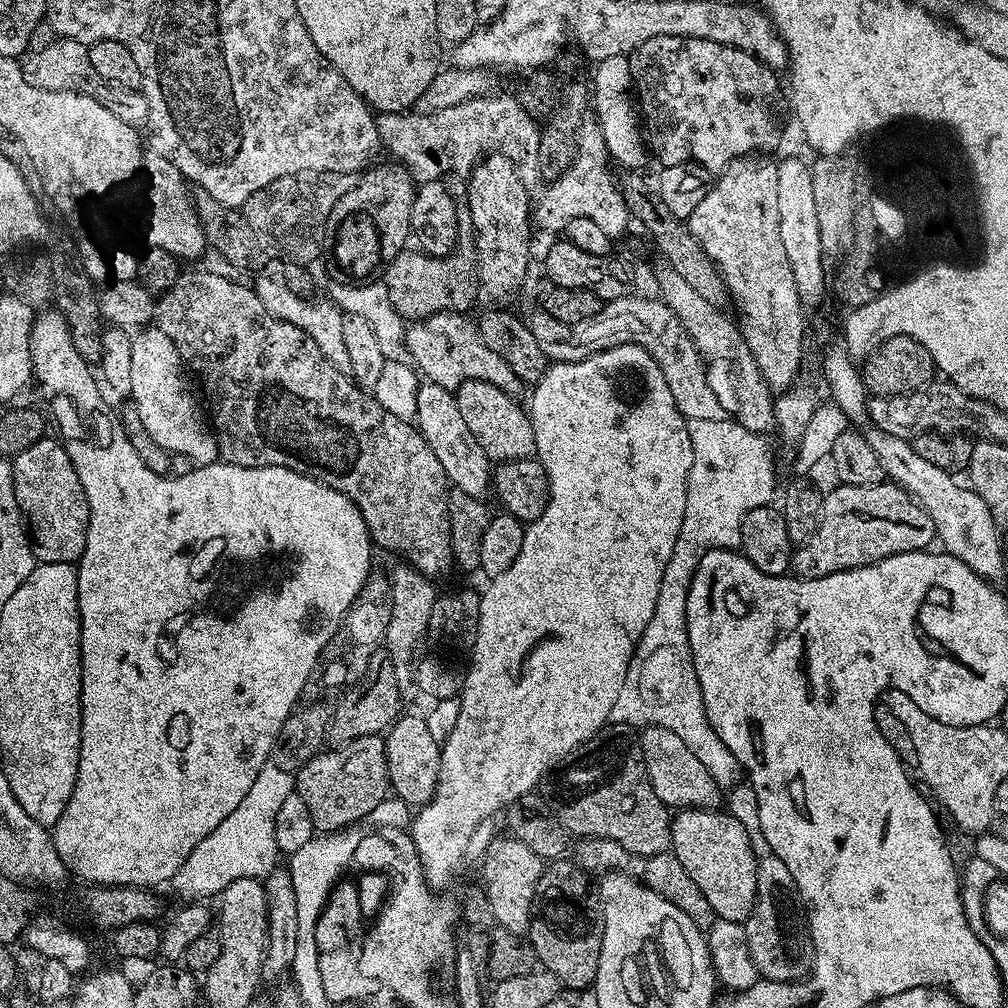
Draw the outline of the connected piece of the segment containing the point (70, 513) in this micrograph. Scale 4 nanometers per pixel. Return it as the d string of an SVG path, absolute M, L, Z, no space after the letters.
M45 438L15 453L11 463L17 506L30 529L35 559L42 564L75 565L86 546L88 503L70 454L59 439Z

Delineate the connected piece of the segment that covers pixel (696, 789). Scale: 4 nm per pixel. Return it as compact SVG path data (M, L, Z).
M657 724L645 727L639 733L640 757L644 760L644 774L648 777L648 785L652 792L658 794L663 804L676 810L685 808L719 809L722 804L722 789L714 782L710 770L690 754L690 746L674 734L674 730L666 730Z

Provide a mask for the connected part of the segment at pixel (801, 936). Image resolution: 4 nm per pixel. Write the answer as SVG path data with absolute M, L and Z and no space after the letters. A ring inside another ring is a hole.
M761 856L756 861L756 901L754 910L744 921L744 938L748 941L750 958L757 973L766 980L791 980L800 982L812 971L812 935L808 929L808 917L800 902L800 891L782 858Z

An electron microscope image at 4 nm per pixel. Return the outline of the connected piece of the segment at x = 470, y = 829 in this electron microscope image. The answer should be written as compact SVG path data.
M630 344L614 346L610 350L595 352L585 360L553 363L545 367L544 376L535 381L532 392L532 405L526 411L534 426L535 459L540 461L544 473L548 475L548 505L537 520L525 527L522 538L522 550L518 558L502 574L491 577L487 582L488 589L483 589L480 597L480 617L478 634L470 649L472 661L468 664L468 673L462 676L462 687L458 697L460 709L458 722L442 741L440 749L440 769L438 786L434 790L430 803L423 805L412 820L410 835L416 847L424 876L433 889L440 887L452 876L456 863L463 856L476 832L480 820L492 816L496 811L507 809L518 798L533 791L536 783L549 772L553 766L568 756L578 746L582 746L594 734L603 730L610 721L610 710L614 710L614 701L618 699L618 690L626 682L626 670L632 656L636 653L636 643L642 638L650 618L654 618L654 606L658 606L658 590L662 586L662 574L674 554L674 542L678 542L678 530L682 530L682 518L686 514L686 486L690 478L690 466L694 466L694 450L690 446L688 421L678 410L658 362L650 358L645 348Z

